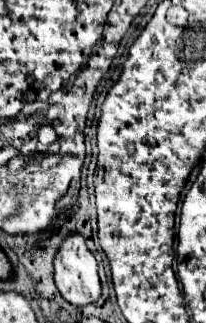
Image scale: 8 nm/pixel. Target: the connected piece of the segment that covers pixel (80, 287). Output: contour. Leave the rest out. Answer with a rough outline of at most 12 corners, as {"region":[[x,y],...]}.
{"region":[[81,234],[53,260],[55,284],[73,306],[101,296],[97,260]]}

